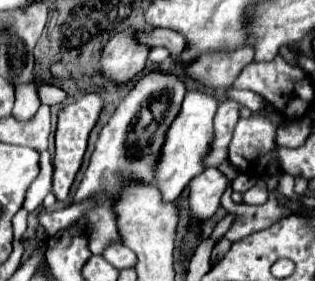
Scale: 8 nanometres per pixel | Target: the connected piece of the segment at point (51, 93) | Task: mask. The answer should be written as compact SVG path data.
M39 85L39 101L41 105L61 105L65 99L69 97L69 93L65 93L59 87L49 87L49 85Z

